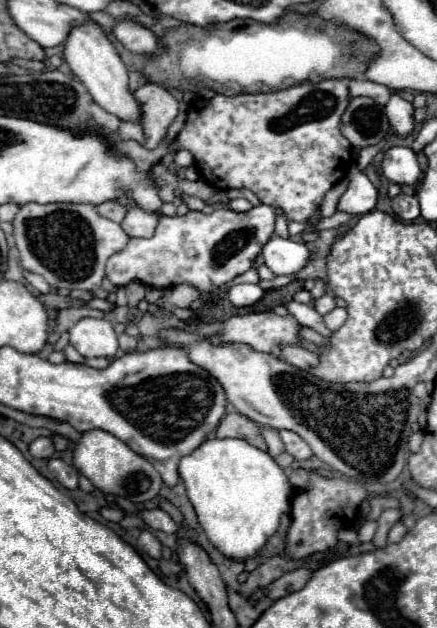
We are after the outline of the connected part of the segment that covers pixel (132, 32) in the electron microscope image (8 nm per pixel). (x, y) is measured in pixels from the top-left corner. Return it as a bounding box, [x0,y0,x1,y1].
[112,21,158,55]

